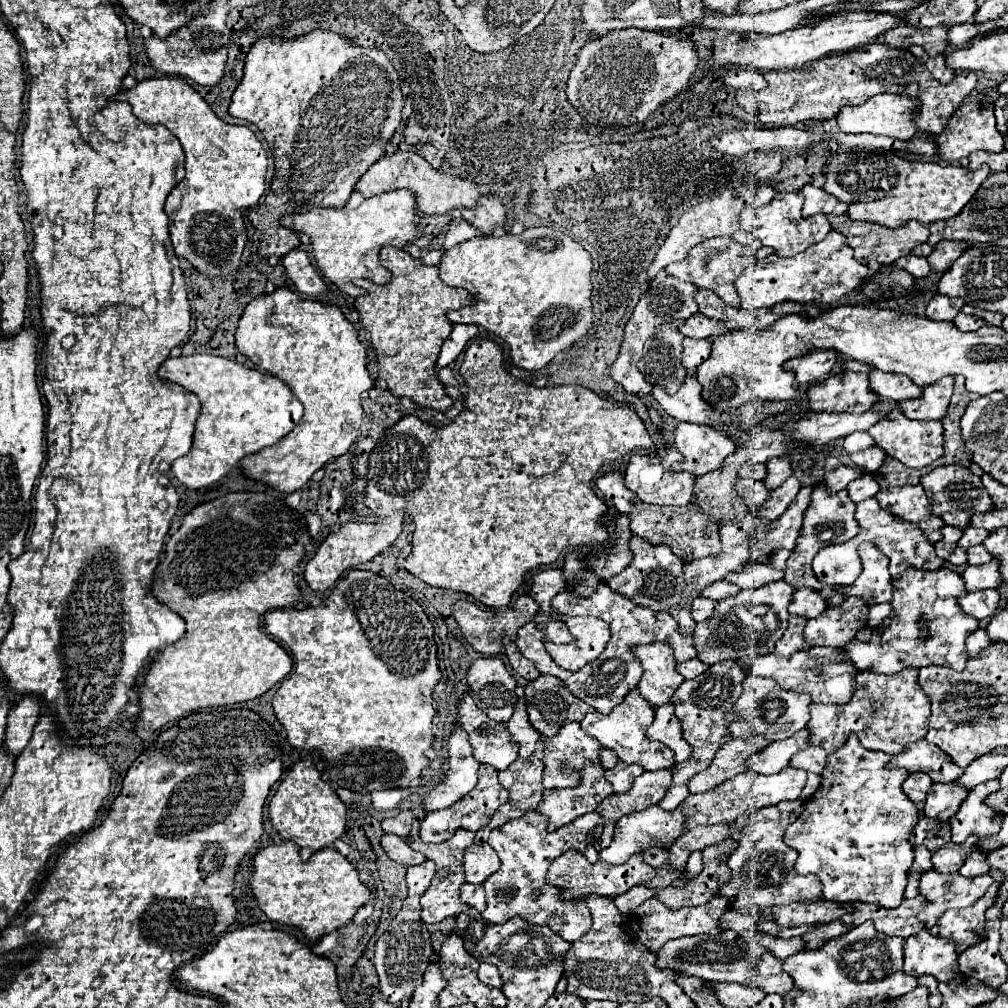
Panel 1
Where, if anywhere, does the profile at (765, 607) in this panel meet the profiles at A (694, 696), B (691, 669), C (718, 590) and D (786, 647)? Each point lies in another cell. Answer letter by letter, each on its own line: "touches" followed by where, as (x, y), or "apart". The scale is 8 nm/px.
A: touches (733, 661)
B: touches (702, 661)
C: touches (728, 597)
D: touches (783, 634)

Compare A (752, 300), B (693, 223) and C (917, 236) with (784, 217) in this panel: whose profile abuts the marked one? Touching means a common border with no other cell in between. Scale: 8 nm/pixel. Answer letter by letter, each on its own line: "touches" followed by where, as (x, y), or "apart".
A: touches (802, 251)
B: touches (754, 206)
C: touches (829, 222)

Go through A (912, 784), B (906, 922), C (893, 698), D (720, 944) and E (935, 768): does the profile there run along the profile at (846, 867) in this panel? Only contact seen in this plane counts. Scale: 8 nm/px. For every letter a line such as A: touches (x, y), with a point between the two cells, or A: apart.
A: touches (905, 793)
B: touches (876, 903)
C: touches (861, 745)
D: apart
E: touches (895, 768)

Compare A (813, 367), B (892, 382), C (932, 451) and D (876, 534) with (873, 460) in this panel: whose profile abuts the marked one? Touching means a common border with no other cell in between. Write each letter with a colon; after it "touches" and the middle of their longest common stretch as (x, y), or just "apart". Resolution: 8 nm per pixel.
A: apart
B: apart
C: touches (881, 449)
D: apart

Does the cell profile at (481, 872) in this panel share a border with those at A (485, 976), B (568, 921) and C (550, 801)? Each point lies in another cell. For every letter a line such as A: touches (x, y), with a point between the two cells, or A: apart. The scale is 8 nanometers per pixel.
A: apart
B: touches (499, 861)
C: apart

